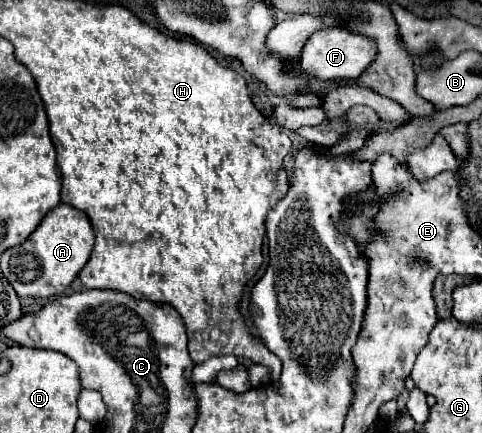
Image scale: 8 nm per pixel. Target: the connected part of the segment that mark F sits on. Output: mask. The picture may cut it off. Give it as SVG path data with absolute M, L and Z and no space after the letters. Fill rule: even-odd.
M326 28L314 32L314 36L310 36L310 40L306 42L300 54L300 68L304 74L320 80L356 80L368 68L368 64L374 62L374 58L374 40L356 32L348 32L346 28Z

